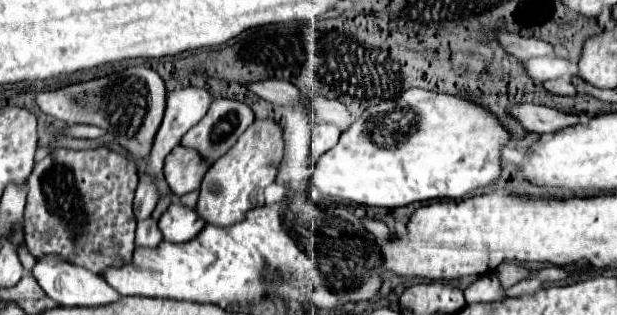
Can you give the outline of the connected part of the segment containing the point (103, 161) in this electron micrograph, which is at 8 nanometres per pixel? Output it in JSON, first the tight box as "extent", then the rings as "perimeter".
{"extent":[25,148,137,274],"perimeter":[[[55,148],[43,160],[37,160],[33,174],[27,178],[27,206],[25,206],[25,244],[35,258],[45,254],[59,254],[71,264],[79,264],[95,274],[107,266],[121,266],[131,260],[137,220],[133,216],[133,196],[137,188],[137,162],[131,156],[109,148],[95,150],[67,150]]]}

